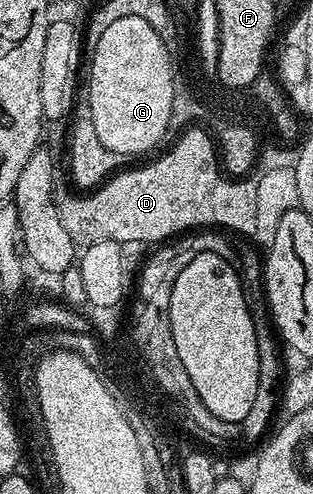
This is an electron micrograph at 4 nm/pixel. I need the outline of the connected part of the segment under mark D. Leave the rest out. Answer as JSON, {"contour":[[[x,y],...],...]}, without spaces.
{"contour":[[[186,129],[176,139],[178,142],[150,166],[141,166],[138,170],[125,168],[88,192],[73,192],[77,194],[65,194],[62,198],[60,195],[56,199],[59,220],[63,220],[63,228],[67,228],[67,236],[71,236],[74,246],[84,248],[103,240],[119,243],[143,240],[161,244],[194,228],[221,228],[217,226],[226,226],[237,234],[252,236],[255,232],[255,185],[252,181],[234,180],[223,173],[214,139],[201,130]]]}

